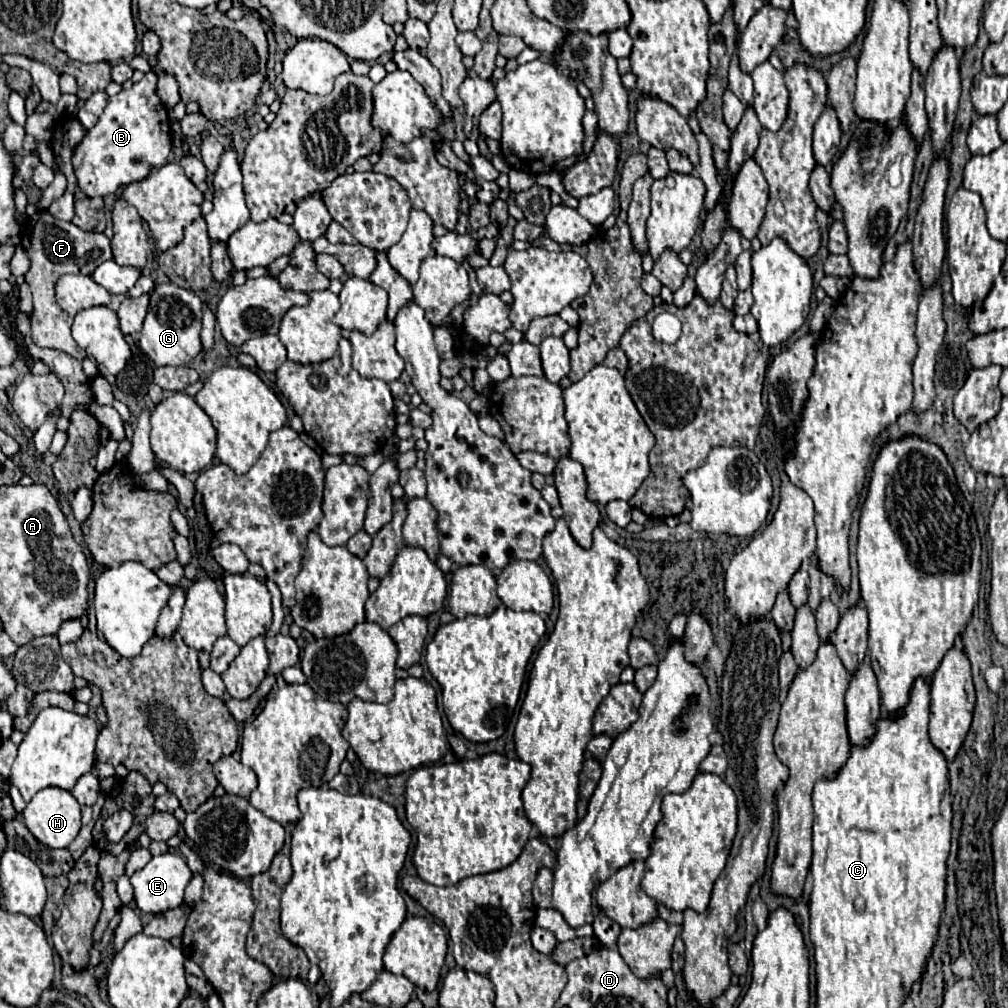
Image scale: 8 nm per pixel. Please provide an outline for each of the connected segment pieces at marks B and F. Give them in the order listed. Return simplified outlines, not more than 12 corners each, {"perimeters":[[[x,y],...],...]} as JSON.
{"perimeters":[[[150,71],[110,97],[74,147],[78,187],[104,197],[166,165],[168,111]],[[40,209],[22,225],[34,297],[32,339],[82,361],[72,317],[54,301],[66,273],[112,259],[104,233]]]}

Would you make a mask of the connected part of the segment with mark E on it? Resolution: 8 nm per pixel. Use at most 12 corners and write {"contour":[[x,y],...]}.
{"contour":[[176,853],[152,857],[130,881],[142,913],[184,903],[192,879]]}

